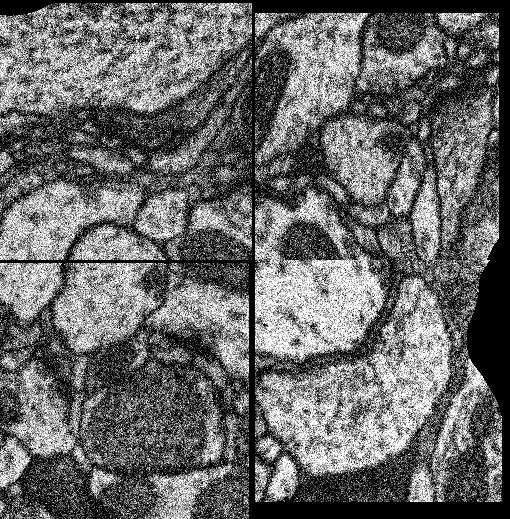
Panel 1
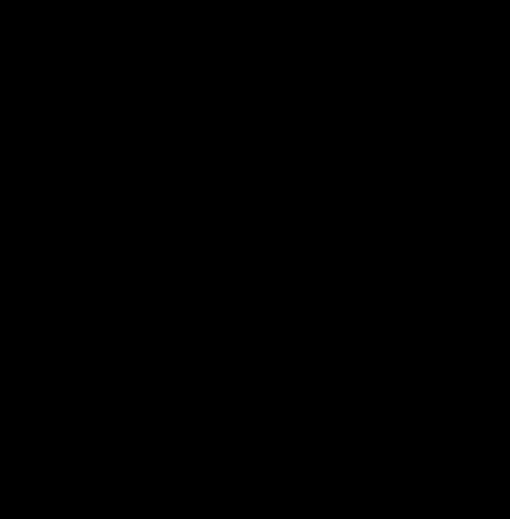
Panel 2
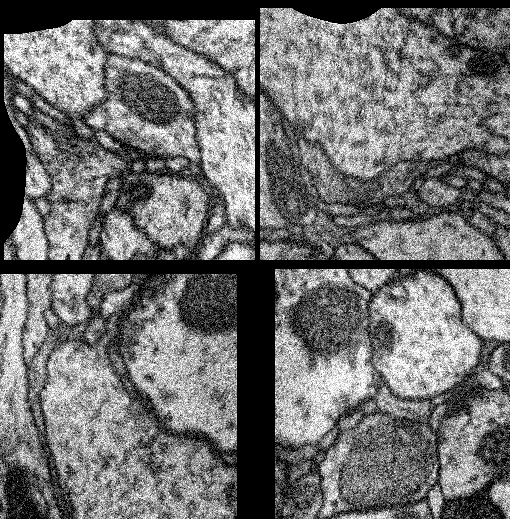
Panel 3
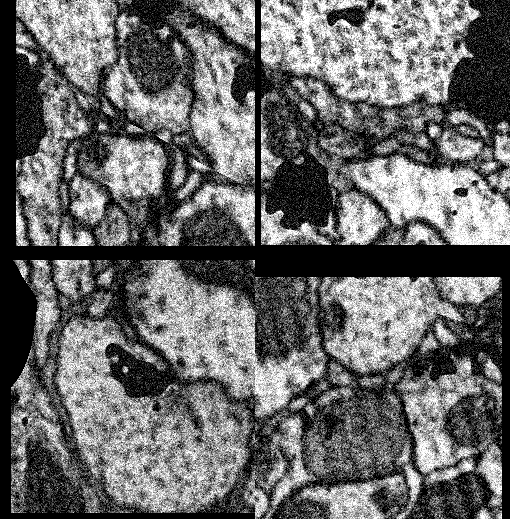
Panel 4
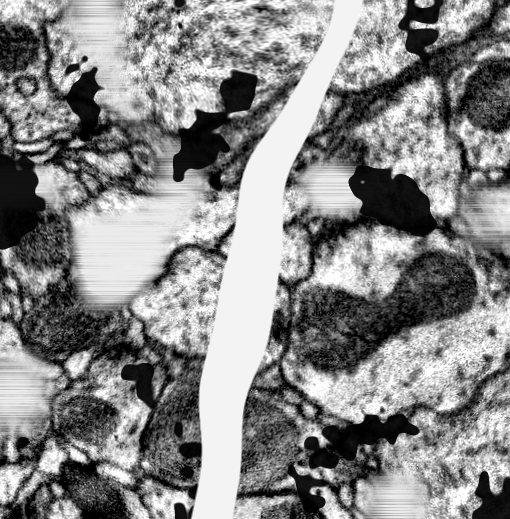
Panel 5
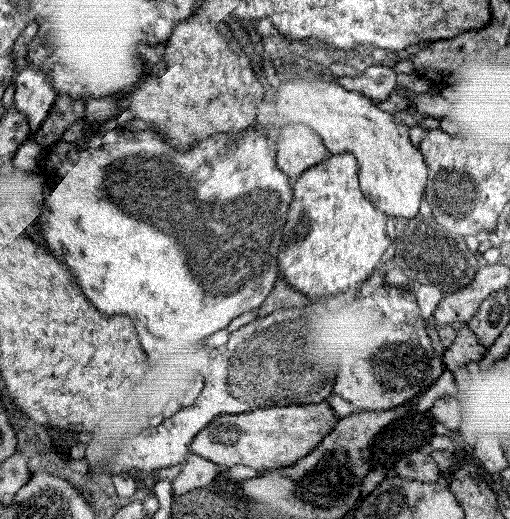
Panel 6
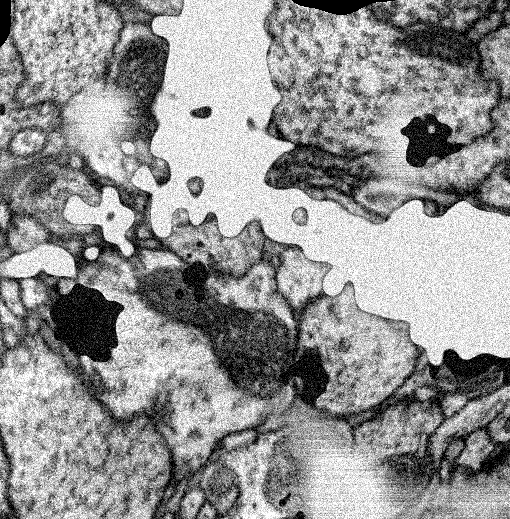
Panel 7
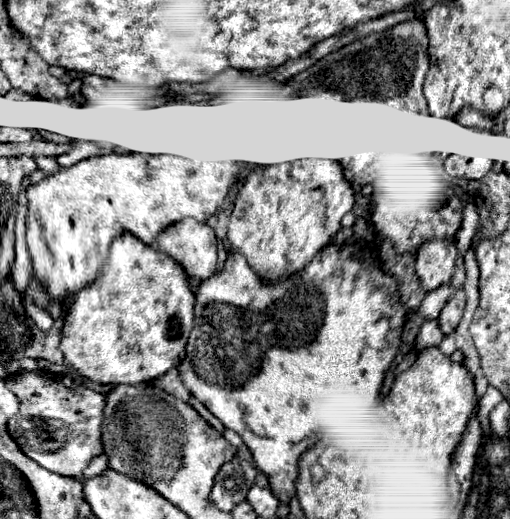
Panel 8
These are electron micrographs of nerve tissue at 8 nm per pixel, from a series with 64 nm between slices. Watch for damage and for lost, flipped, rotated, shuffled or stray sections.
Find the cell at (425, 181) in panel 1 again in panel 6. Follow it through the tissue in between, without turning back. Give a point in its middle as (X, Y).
(11, 131)

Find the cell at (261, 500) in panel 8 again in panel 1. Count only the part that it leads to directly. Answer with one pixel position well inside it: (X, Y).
(284, 482)

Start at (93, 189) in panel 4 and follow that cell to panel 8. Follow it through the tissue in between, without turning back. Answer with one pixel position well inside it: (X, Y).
(437, 260)

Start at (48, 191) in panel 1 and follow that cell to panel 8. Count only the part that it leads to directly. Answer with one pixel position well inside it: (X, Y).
(67, 224)

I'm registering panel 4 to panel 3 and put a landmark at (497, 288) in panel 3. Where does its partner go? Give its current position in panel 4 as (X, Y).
(491, 232)

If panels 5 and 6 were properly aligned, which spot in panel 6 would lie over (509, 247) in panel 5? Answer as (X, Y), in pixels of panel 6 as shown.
(103, 103)

